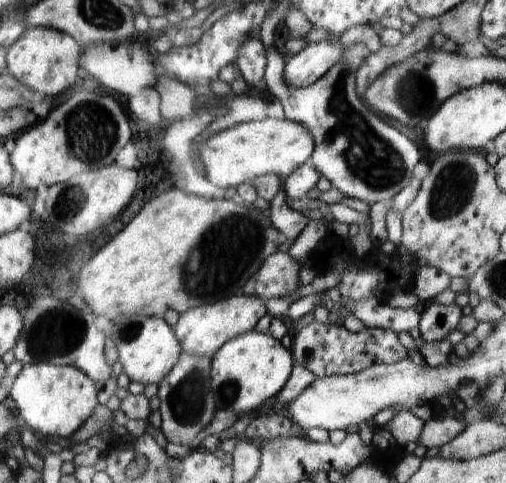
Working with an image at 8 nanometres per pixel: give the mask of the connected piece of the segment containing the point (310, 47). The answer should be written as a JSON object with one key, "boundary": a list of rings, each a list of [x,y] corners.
{"boundary":[[[323,41],[307,44],[285,64],[284,78],[296,88],[310,86],[339,63],[343,56],[345,49],[339,43]]]}

